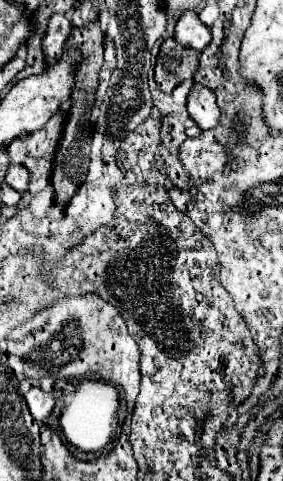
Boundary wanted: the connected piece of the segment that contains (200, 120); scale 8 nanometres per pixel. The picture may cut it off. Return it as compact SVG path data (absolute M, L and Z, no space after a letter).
M202 84L192 86L188 100L186 100L186 108L188 108L190 118L198 124L200 130L210 130L210 128L218 126L220 108L216 104L216 96Z

